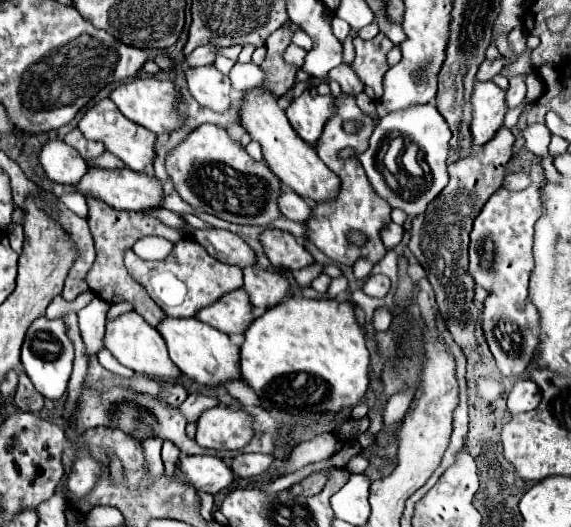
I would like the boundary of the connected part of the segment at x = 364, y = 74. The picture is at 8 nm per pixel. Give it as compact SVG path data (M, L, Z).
M381 39L381 51L361 51L361 57L355 57L351 63L359 81L365 85L363 91L373 101L381 99L381 93L383 93L381 81L389 69L387 53L391 51L391 47L393 47L393 43L389 39Z

